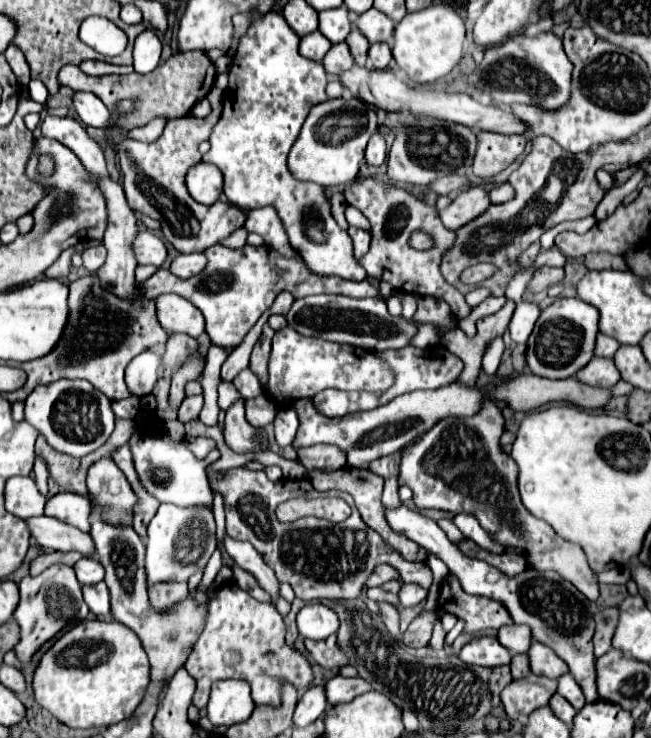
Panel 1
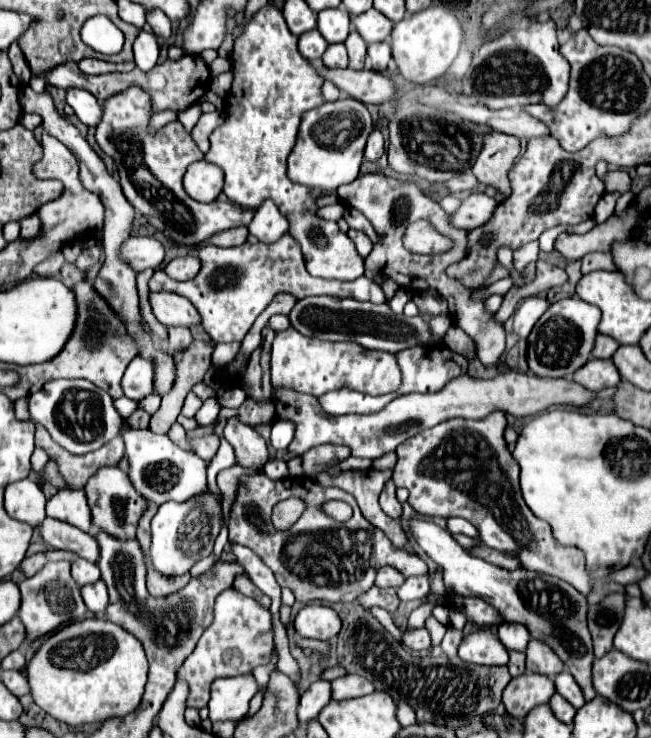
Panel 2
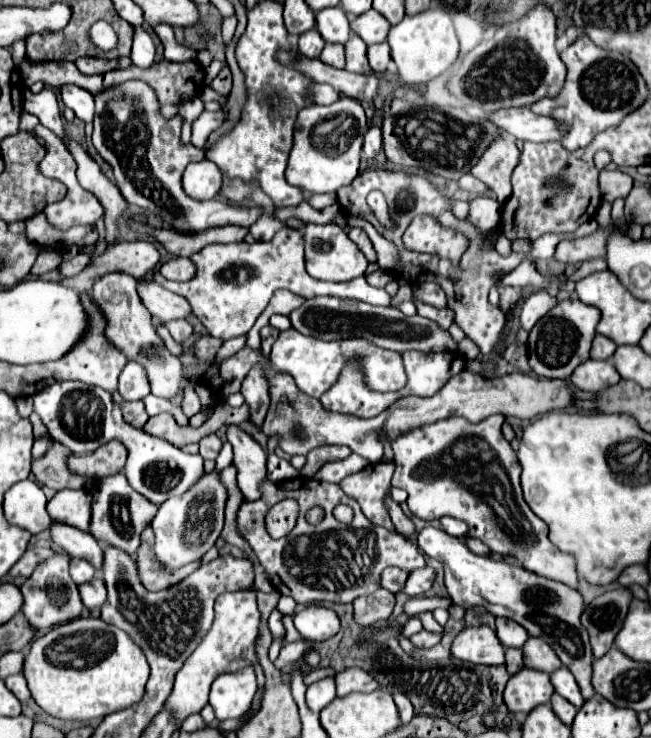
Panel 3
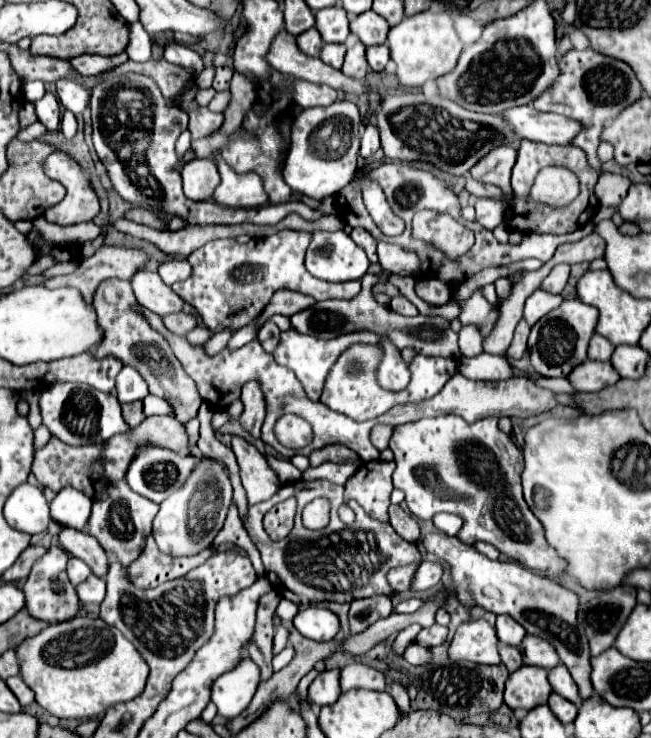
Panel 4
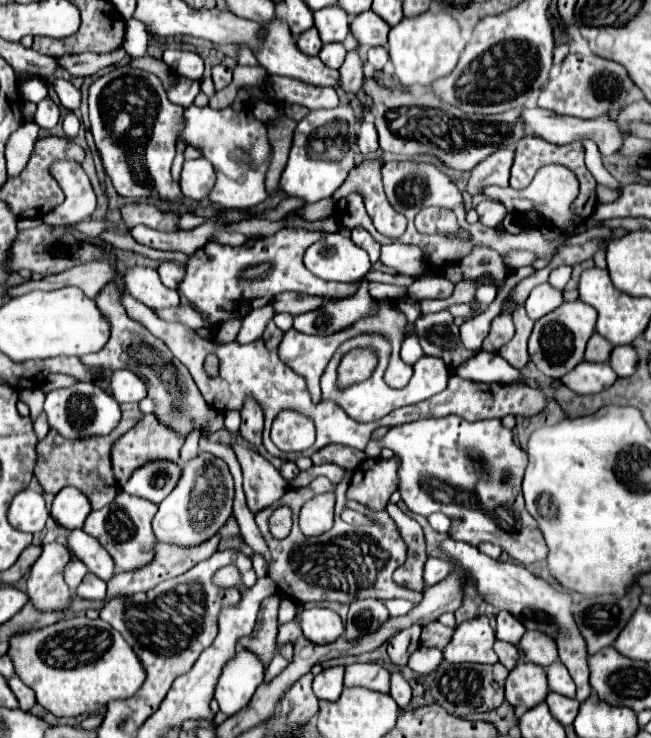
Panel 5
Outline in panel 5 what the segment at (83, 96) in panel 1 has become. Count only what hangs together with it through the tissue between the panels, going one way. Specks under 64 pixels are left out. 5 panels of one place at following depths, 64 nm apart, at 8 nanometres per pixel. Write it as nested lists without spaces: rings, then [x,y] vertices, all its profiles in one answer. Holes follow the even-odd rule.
[[[54,80],[54,90],[62,102],[64,108],[68,108],[70,112],[76,112],[80,108],[80,102],[82,102],[82,92],[68,80]]]

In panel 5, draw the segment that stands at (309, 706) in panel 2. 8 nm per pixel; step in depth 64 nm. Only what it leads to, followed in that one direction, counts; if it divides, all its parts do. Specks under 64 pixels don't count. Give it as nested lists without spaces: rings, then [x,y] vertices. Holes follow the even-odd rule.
[[[334,666],[328,670],[322,670],[314,678],[314,694],[318,700],[328,700],[334,702],[342,694],[342,676],[344,676],[344,666]]]

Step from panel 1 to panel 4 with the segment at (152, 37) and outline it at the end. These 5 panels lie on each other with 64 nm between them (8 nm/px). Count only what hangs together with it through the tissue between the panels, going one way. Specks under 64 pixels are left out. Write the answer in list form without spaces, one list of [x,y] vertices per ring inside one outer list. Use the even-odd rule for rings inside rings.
[[[140,22],[130,24],[130,46],[126,52],[134,62],[148,62],[152,58],[152,40]]]

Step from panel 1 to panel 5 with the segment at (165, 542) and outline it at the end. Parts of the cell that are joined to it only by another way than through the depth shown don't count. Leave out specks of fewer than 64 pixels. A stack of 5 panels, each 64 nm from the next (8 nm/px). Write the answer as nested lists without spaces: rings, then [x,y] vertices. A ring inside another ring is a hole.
[[[206,452],[198,454],[194,460],[184,464],[178,486],[166,496],[166,500],[160,504],[160,510],[154,516],[152,528],[158,542],[176,544],[182,548],[202,544],[202,540],[208,540],[214,534],[218,534],[218,530],[232,514],[232,498],[234,484],[226,462]]]

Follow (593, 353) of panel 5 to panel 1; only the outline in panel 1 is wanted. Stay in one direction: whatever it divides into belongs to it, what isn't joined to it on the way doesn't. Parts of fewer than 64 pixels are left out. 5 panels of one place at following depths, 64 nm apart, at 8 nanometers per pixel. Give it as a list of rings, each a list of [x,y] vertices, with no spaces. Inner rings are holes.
[[[598,334],[598,340],[596,340],[596,356],[604,356],[604,358],[612,358],[616,354],[616,350],[620,348],[620,342],[606,336],[606,334]]]

